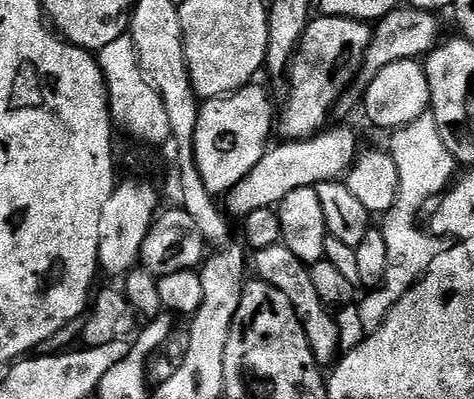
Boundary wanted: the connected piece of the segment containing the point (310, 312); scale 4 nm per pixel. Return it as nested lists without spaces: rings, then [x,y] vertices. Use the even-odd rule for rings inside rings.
[[[282,243],[268,247],[267,250],[256,250],[254,257],[251,264],[252,267],[253,264],[257,267],[256,279],[266,280],[271,286],[275,286],[275,290],[283,290],[283,294],[287,294],[287,299],[291,301],[291,306],[301,319],[301,325],[307,334],[307,342],[315,354],[317,363],[322,366],[332,365],[342,351],[339,342],[339,326],[336,315],[325,305],[323,298],[319,298],[315,290],[310,265],[295,258],[295,254],[291,254],[291,250],[287,250],[287,246]]]

